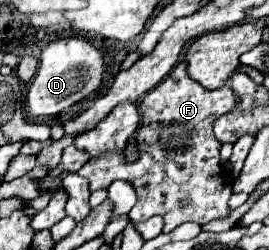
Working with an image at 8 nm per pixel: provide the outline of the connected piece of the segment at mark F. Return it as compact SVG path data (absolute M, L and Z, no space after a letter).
M180 62L140 102L140 126L134 134L138 158L128 162L124 150L106 152L92 158L92 162L88 160L78 172L90 180L90 190L98 190L100 180L120 178L130 182L138 196L136 206L130 210L130 218L138 222L161 214L164 233L185 222L203 226L210 220L226 218L232 212L228 200L232 196L234 178L228 178L222 170L220 142L212 134L212 122L228 112L230 104L236 104L236 98L228 86L206 90L188 78L186 64Z

